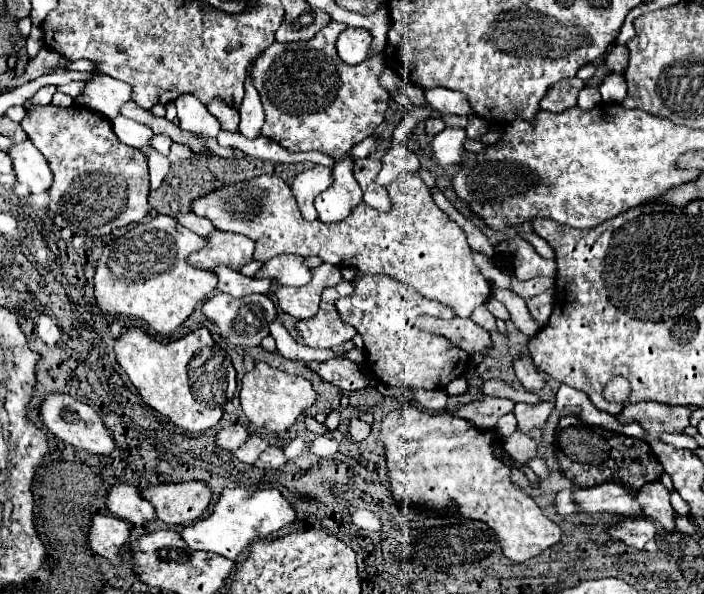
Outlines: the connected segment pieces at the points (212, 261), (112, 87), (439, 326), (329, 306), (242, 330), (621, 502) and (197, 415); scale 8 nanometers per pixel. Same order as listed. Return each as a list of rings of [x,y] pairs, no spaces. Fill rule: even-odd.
[[[213,230],[205,240],[205,246],[187,258],[187,262],[195,268],[213,270],[215,266],[231,266],[233,270],[239,270],[251,262],[255,244],[241,234]]]
[[[95,72],[89,80],[85,80],[85,88],[81,92],[83,106],[103,114],[103,118],[111,120],[119,114],[119,108],[131,100],[131,86],[119,82],[103,72]]]
[[[429,318],[427,324],[429,324],[427,330],[449,338],[455,346],[463,348],[467,354],[473,352],[485,354],[487,348],[491,346],[491,334],[469,318],[453,318],[453,320]]]
[[[343,280],[339,286],[328,287],[323,290],[323,300],[319,314],[306,320],[299,320],[297,328],[303,336],[303,342],[311,348],[335,348],[347,340],[351,340],[357,332],[349,324],[341,324],[341,318],[337,314],[337,308],[333,302],[337,302],[343,296],[353,293],[353,280]]]
[[[215,294],[209,298],[201,312],[207,320],[211,320],[219,330],[223,330],[231,344],[241,348],[253,348],[259,346],[259,342],[269,336],[269,322],[277,316],[275,304],[265,294],[249,294],[247,298],[231,298],[229,294]]]
[[[605,482],[591,488],[573,488],[573,502],[581,514],[613,512],[621,516],[639,516],[641,508],[635,496],[621,484]]]
[[[129,328],[125,336],[117,338],[115,354],[143,402],[185,432],[215,428],[223,416],[223,404],[235,394],[235,368],[231,358],[215,356],[215,342],[207,328],[199,328],[169,344],[149,338],[139,328]]]

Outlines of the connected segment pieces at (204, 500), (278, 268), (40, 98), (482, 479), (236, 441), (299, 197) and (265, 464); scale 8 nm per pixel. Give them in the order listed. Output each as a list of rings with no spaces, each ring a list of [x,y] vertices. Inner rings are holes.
[[[195,480],[139,488],[139,492],[147,502],[151,502],[157,518],[165,524],[189,526],[207,510],[211,500],[211,490],[207,484]]]
[[[281,254],[267,260],[255,278],[275,278],[281,286],[303,286],[311,280],[311,270],[303,264],[301,256]]]
[[[54,85],[43,86],[41,90],[37,90],[37,92],[33,94],[33,98],[29,98],[29,100],[23,104],[25,112],[29,112],[29,108],[33,108],[33,106],[45,106],[45,104],[49,104],[55,92],[57,92],[57,88],[55,88]]]
[[[405,406],[401,410],[389,412],[381,420],[379,428],[379,442],[385,448],[385,464],[387,464],[387,476],[391,482],[391,494],[393,500],[409,510],[417,508],[425,514],[437,514],[447,516],[453,512],[463,514],[465,518],[473,518],[479,522],[485,522],[497,536],[503,556],[507,556],[513,562],[527,562],[529,558],[545,552],[547,548],[555,546],[561,538],[561,532],[557,524],[551,522],[535,504],[535,500],[521,492],[511,482],[511,470],[513,466],[505,464],[499,458],[499,446],[495,446],[495,440],[501,444],[501,438],[495,434],[493,428],[479,430],[471,426],[467,420],[445,414],[445,412],[419,412],[413,406]]]
[[[233,424],[233,426],[227,426],[223,430],[219,430],[215,434],[215,444],[221,448],[221,450],[235,450],[239,448],[245,440],[249,438],[249,432],[239,426],[239,424]]]
[[[313,166],[295,176],[291,190],[293,190],[293,196],[299,204],[299,210],[305,220],[317,218],[313,200],[317,194],[327,190],[331,184],[333,184],[333,174],[331,174],[331,168],[325,168],[325,166]]]
[[[269,446],[263,450],[263,454],[255,460],[253,466],[257,468],[267,468],[267,470],[273,470],[273,468],[281,468],[283,464],[287,462],[283,450],[279,446]]]

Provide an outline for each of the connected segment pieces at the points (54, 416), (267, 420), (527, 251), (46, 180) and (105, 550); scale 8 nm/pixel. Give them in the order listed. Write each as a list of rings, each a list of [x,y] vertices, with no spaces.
[[[65,392],[47,394],[39,406],[39,418],[41,418],[43,426],[49,432],[53,432],[53,436],[57,436],[59,440],[63,440],[75,448],[81,448],[81,450],[87,450],[93,454],[109,454],[115,448],[113,434],[111,434],[111,430],[107,430],[103,426],[99,414],[89,404],[83,404]]]
[[[255,364],[253,372],[247,372],[241,380],[241,410],[245,418],[257,426],[265,428],[269,432],[285,432],[311,404],[315,402],[315,390],[309,380],[301,376],[291,376],[285,374],[277,368],[271,368],[269,364]]]
[[[513,236],[511,240],[497,244],[497,252],[513,256],[513,268],[515,268],[515,276],[519,280],[529,280],[535,276],[555,278],[555,272],[557,272],[555,260],[541,258],[535,252],[535,248],[519,236]]]
[[[29,140],[11,144],[7,154],[13,160],[13,172],[17,176],[17,182],[27,184],[31,194],[45,194],[51,186],[53,176],[43,154]]]
[[[93,514],[91,518],[91,528],[89,528],[89,546],[93,552],[99,556],[105,556],[113,564],[119,564],[119,552],[121,546],[129,538],[129,528],[127,522],[115,518],[115,516],[105,516],[105,514]]]

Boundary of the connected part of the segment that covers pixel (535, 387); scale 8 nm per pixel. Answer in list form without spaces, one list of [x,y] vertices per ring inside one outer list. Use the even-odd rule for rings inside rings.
[[[525,354],[521,360],[515,360],[515,374],[523,384],[523,388],[529,392],[539,392],[545,384],[545,378],[531,366],[529,354]]]

